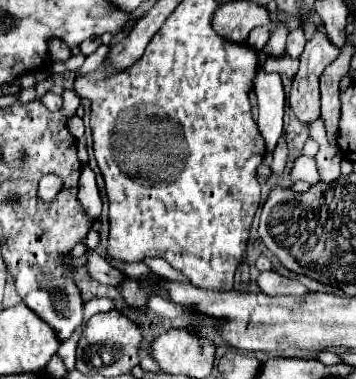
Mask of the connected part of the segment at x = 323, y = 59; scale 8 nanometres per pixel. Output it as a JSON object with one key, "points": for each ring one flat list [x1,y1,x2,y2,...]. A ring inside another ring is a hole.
{"points":[[316,29,312,39,306,43,288,97,292,111,300,121,310,123,320,117,318,79,322,71,338,57,338,53,340,51,328,41,328,37,320,29]]}

